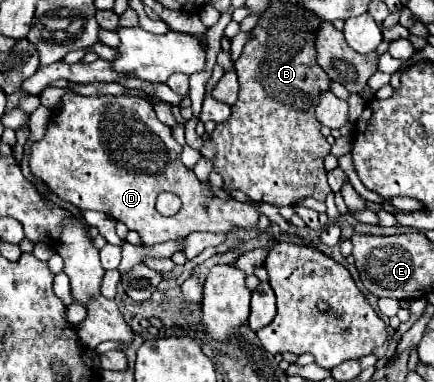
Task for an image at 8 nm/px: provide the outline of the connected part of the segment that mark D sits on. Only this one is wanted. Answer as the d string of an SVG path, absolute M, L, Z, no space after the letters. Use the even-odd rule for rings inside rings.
M65 94L61 98L61 110L55 112L47 124L45 136L39 142L31 142L29 152L29 168L41 178L61 200L71 202L79 210L97 210L119 222L123 222L129 230L139 232L145 246L153 246L157 242L177 240L191 232L229 232L233 226L237 228L255 228L259 222L259 208L249 202L239 200L219 200L205 198L201 192L201 184L197 176L187 170L181 160L181 146L173 140L171 128L161 124L153 104L139 96L79 96ZM159 192L177 194L183 202L181 210L175 216L161 216L155 208L155 200Z

